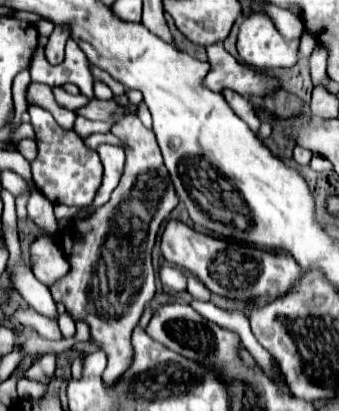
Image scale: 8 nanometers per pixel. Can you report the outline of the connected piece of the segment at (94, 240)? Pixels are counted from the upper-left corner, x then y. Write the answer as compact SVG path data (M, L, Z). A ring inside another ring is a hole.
M124 116L118 124L112 126L112 134L120 138L120 142L124 144L124 152L126 152L126 166L124 166L120 184L112 192L110 202L96 208L96 212L92 216L86 216L82 220L72 220L70 226L62 232L60 246L70 264L70 270L66 276L62 276L60 280L56 280L50 286L54 302L56 304L62 302L74 322L78 322L78 320L86 322L90 326L92 340L98 342L100 348L106 352L110 368L104 370L102 382L104 382L104 386L110 386L110 388L122 378L124 370L128 370L128 366L132 364L134 348L132 348L130 336L144 312L144 306L154 298L154 292L156 292L156 286L154 286L156 278L154 278L152 258L150 258L152 246L156 240L156 232L158 232L160 224L164 222L164 218L178 206L178 194L176 194L170 174L162 162L162 152L160 152L154 132L148 130L140 122L138 116Z

